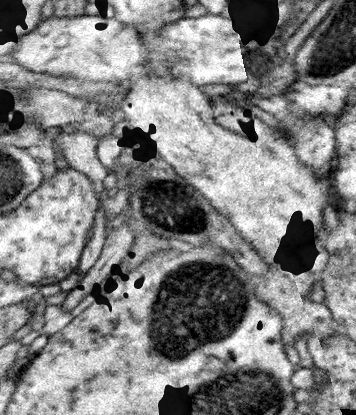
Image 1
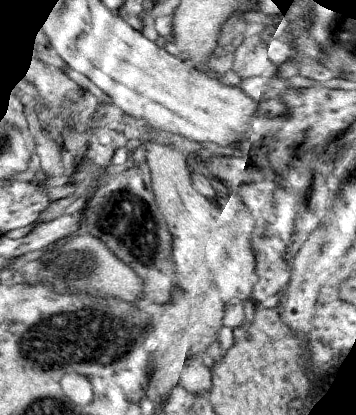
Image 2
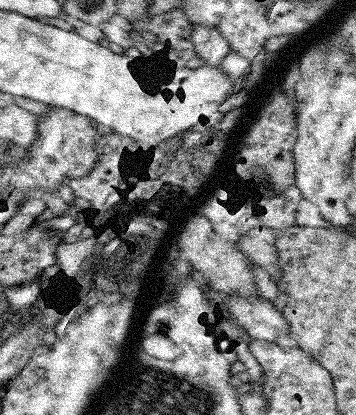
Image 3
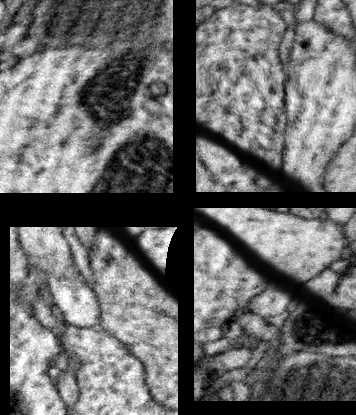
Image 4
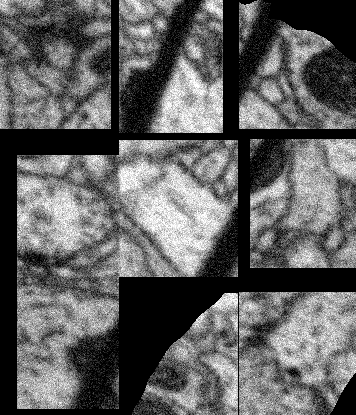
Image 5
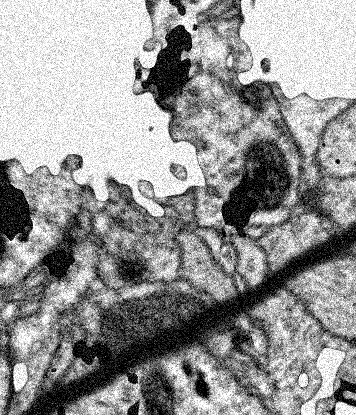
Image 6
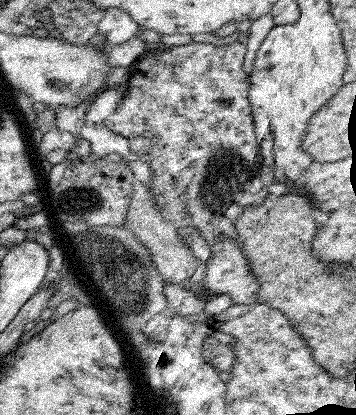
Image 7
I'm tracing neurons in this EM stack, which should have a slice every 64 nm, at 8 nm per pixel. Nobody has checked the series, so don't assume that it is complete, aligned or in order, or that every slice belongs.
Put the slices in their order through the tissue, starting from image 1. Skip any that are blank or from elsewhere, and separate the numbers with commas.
1, 5, 2, 3, 4, 7, 6

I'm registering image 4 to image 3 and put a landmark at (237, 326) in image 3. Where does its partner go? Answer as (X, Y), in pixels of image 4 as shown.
(64, 320)

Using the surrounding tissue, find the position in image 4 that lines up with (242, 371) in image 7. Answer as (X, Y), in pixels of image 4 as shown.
(81, 396)

